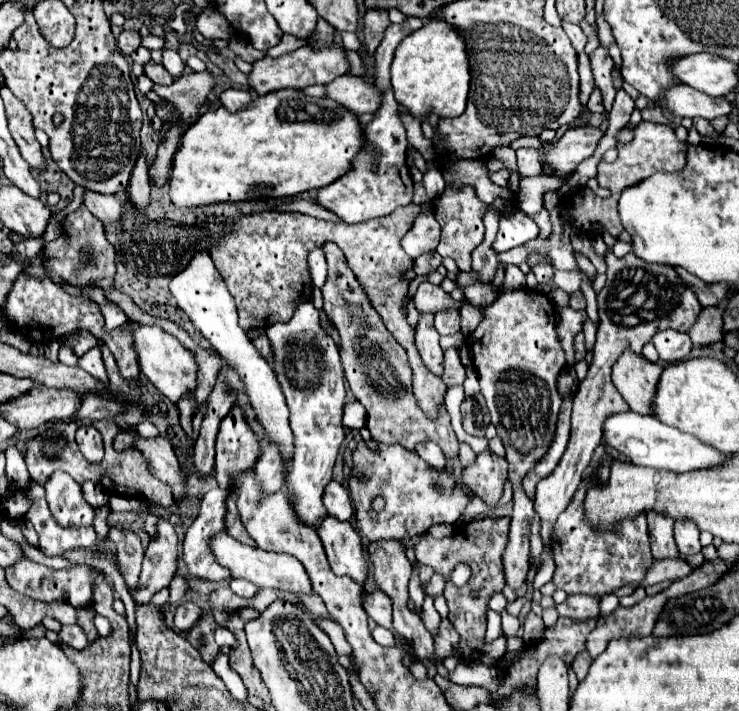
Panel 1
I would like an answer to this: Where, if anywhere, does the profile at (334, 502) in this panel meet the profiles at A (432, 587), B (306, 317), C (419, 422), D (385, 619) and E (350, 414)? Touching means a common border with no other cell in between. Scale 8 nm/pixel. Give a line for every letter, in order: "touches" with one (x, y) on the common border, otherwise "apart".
A: apart
B: touches (322, 497)
C: apart
D: apart
E: apart

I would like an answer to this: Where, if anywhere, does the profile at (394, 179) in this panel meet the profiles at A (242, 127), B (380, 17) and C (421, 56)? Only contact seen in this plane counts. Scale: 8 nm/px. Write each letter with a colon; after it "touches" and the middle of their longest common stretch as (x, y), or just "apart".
A: touches (350, 165)
B: touches (382, 39)
C: touches (393, 58)

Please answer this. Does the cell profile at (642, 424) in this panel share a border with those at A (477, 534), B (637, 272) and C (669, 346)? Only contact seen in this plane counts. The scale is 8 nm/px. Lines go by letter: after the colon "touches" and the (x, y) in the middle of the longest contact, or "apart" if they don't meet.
A: apart
B: touches (607, 418)
C: apart

